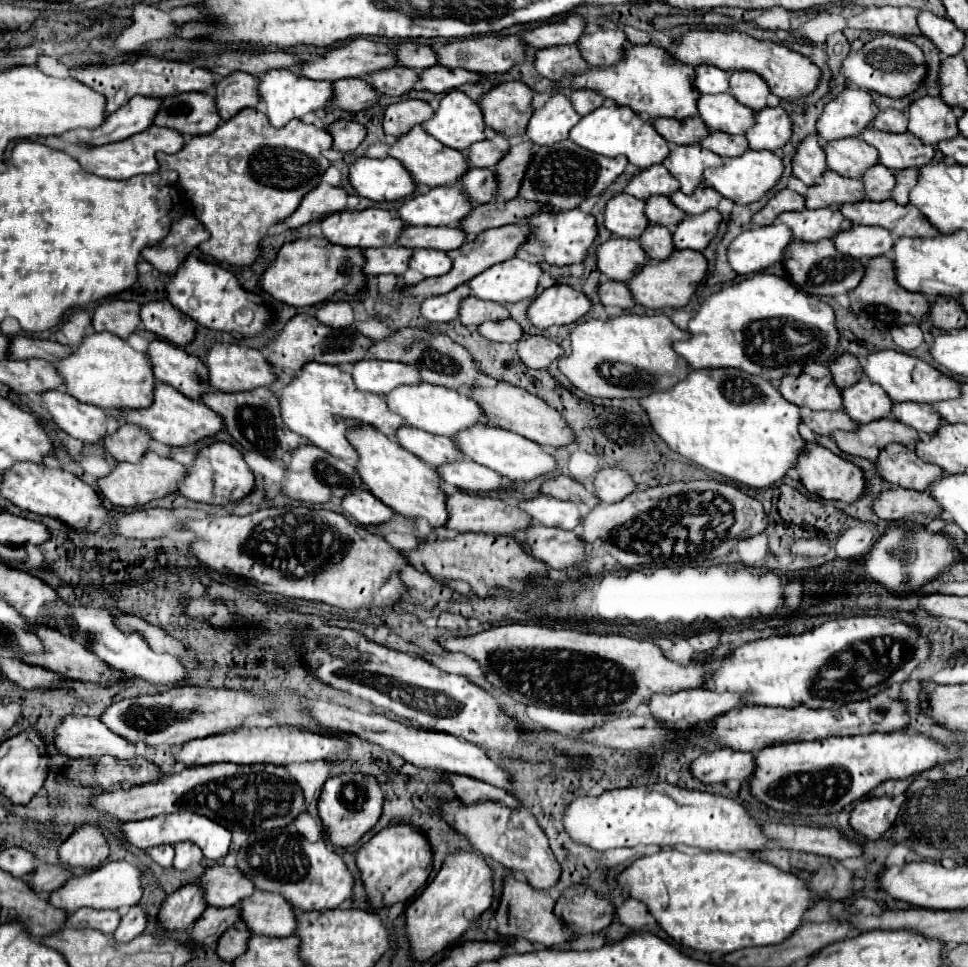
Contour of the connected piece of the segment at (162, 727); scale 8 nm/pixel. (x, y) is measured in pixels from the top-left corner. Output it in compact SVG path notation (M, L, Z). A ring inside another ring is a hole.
M180 686L170 688L154 696L134 696L124 698L108 706L100 720L118 736L126 738L132 744L144 742L148 746L182 746L186 740L204 738L212 732L224 732L238 728L246 716L270 712L272 704L266 696L254 696L248 692L232 692L222 688L198 688L198 686Z

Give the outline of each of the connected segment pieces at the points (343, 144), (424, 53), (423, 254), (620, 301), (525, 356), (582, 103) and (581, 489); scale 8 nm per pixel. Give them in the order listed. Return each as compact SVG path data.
M336 120L330 128L330 134L334 138L332 148L340 152L352 152L356 150L362 140L366 138L366 128L358 122L346 122L346 120Z
M404 42L400 46L396 46L396 54L398 54L398 62L406 68L414 68L414 70L424 70L430 68L438 62L436 52L426 46L426 44L418 44L418 42Z
M420 248L420 250L414 250L414 254L410 258L410 268L418 270L426 278L434 278L434 276L442 276L442 274L450 272L452 260L448 258L446 252Z
M604 282L598 288L598 296L604 306L618 306L618 308L634 308L636 300L630 294L630 288L626 282Z
M526 336L518 344L518 356L528 368L548 368L554 360L564 356L564 350L550 338Z
M580 88L580 90L574 90L574 92L570 94L570 100L572 100L576 112L578 112L580 116L586 116L586 114L590 114L592 110L596 110L598 106L602 106L606 98L604 98L602 94L598 94L598 92L588 90L588 88Z
M558 476L554 480L546 480L542 484L542 494L554 496L558 500L570 500L570 502L584 502L590 508L596 508L600 504L594 490L586 488L584 484L576 482L570 476Z

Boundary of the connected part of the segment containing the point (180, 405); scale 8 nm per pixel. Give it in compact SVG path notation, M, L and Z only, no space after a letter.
M156 384L154 404L150 408L146 408L146 410L120 410L120 412L124 414L124 418L128 422L134 422L134 424L146 428L154 440L170 444L170 446L196 444L196 442L202 442L206 438L216 436L224 428L222 416L218 418L218 414L214 410L210 410L206 404L186 398L184 394L170 388L168 384Z

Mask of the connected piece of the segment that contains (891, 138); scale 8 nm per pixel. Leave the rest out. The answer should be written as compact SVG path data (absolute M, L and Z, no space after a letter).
M868 128L860 138L880 152L880 164L890 170L906 170L910 166L920 168L932 164L934 158L934 148L924 144L910 132L890 134L876 128Z

